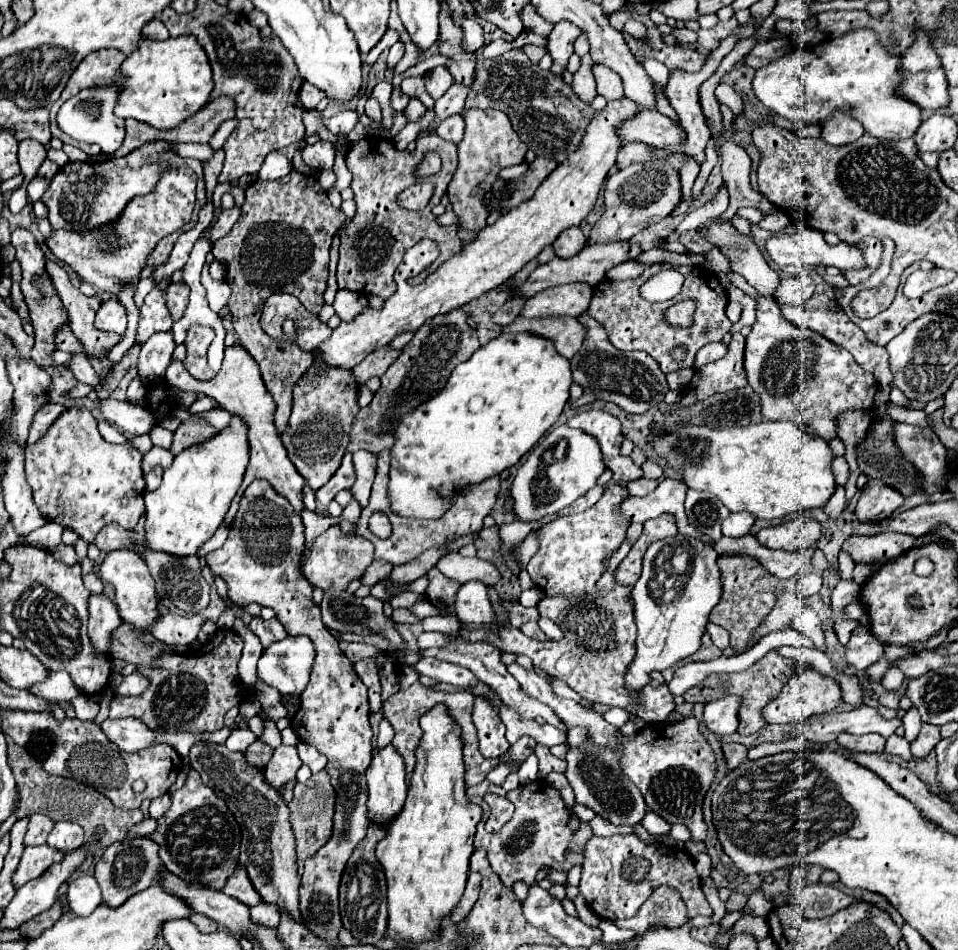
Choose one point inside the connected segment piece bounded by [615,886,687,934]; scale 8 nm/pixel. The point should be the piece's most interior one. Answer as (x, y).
(664, 904)

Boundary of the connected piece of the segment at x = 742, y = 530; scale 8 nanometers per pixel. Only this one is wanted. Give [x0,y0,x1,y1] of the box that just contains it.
[723,512,755,538]

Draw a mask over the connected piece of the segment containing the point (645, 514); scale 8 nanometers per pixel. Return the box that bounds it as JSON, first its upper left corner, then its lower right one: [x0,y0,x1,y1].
[619,480,715,546]

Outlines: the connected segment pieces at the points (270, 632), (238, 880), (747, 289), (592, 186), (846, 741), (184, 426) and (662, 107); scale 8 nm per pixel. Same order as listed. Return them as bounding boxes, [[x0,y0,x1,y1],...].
[[249,616,287,648],[223,868,263,906],[728,270,758,299],[319,98,641,368],[837,734,885,752],[171,418,217,456],[654,84,679,122]]

